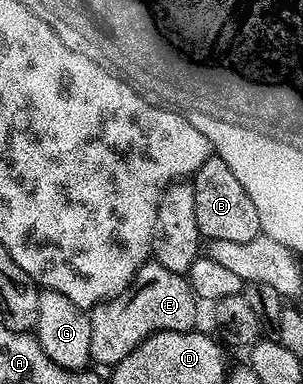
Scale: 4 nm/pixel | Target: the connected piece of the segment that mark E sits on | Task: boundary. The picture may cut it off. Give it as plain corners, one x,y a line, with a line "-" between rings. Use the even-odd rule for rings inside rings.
154,262
143,264
133,290
121,296
114,296
107,303
90,309
91,356
94,363
108,364
108,366
120,364
138,344
145,342
145,338
149,338
155,332
192,331
198,325
195,323
199,320
199,307
201,307
201,301
191,289
191,281
186,275
165,270
165,266

